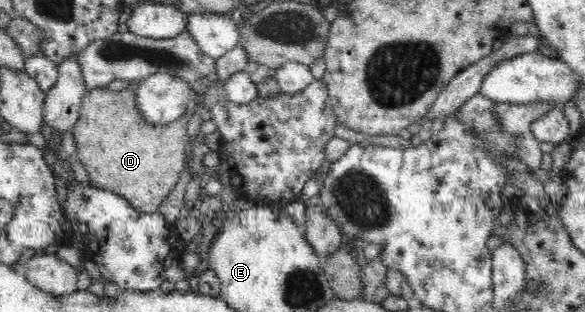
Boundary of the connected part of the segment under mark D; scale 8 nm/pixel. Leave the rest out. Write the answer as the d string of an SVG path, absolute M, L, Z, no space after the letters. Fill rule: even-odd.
M96 88L84 96L80 116L72 130L76 159L84 165L91 183L118 193L138 212L156 212L183 173L188 162L188 114L170 124L146 122L136 107L136 92Z

